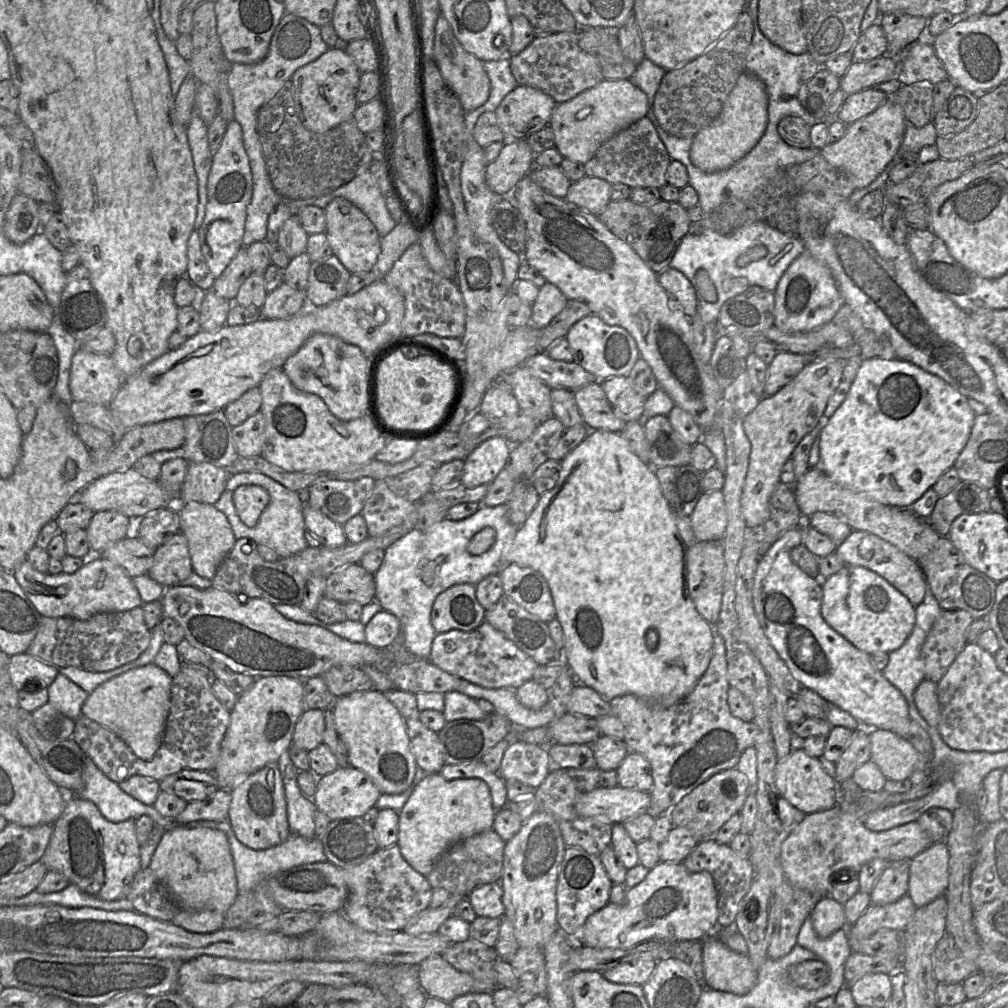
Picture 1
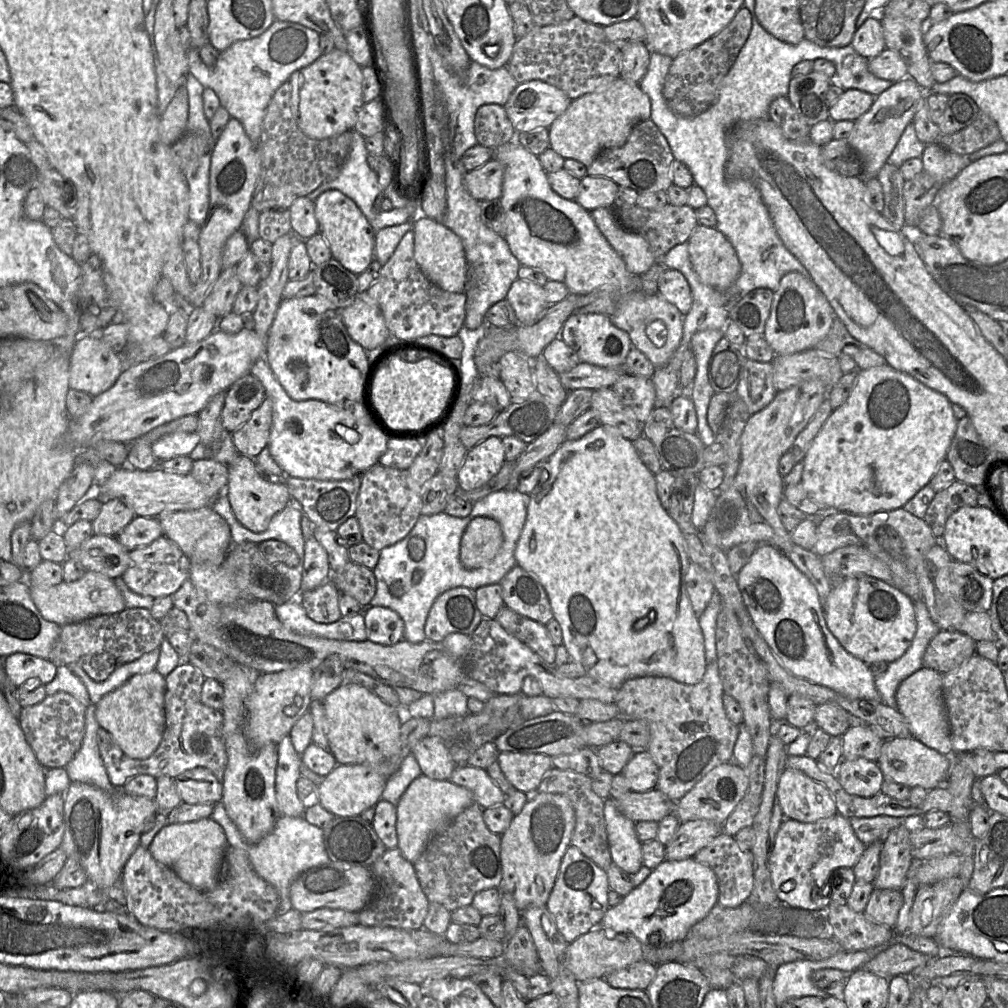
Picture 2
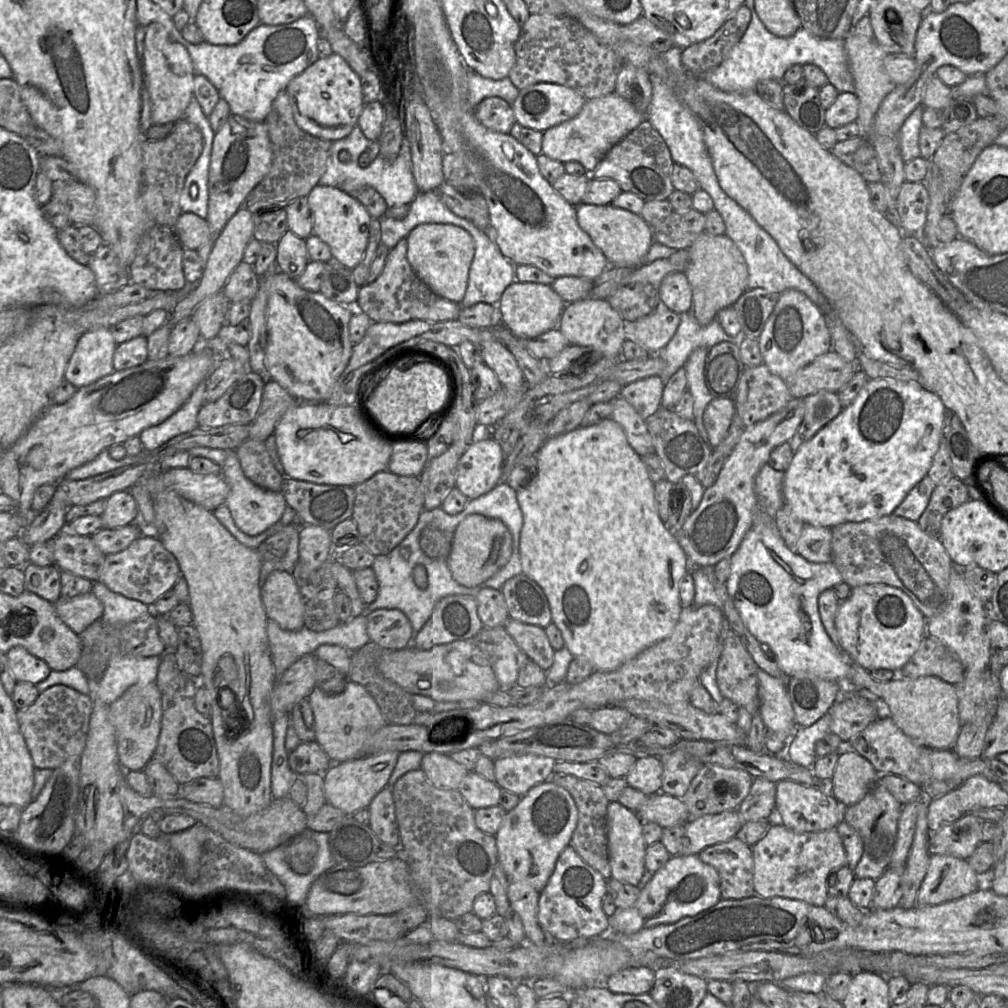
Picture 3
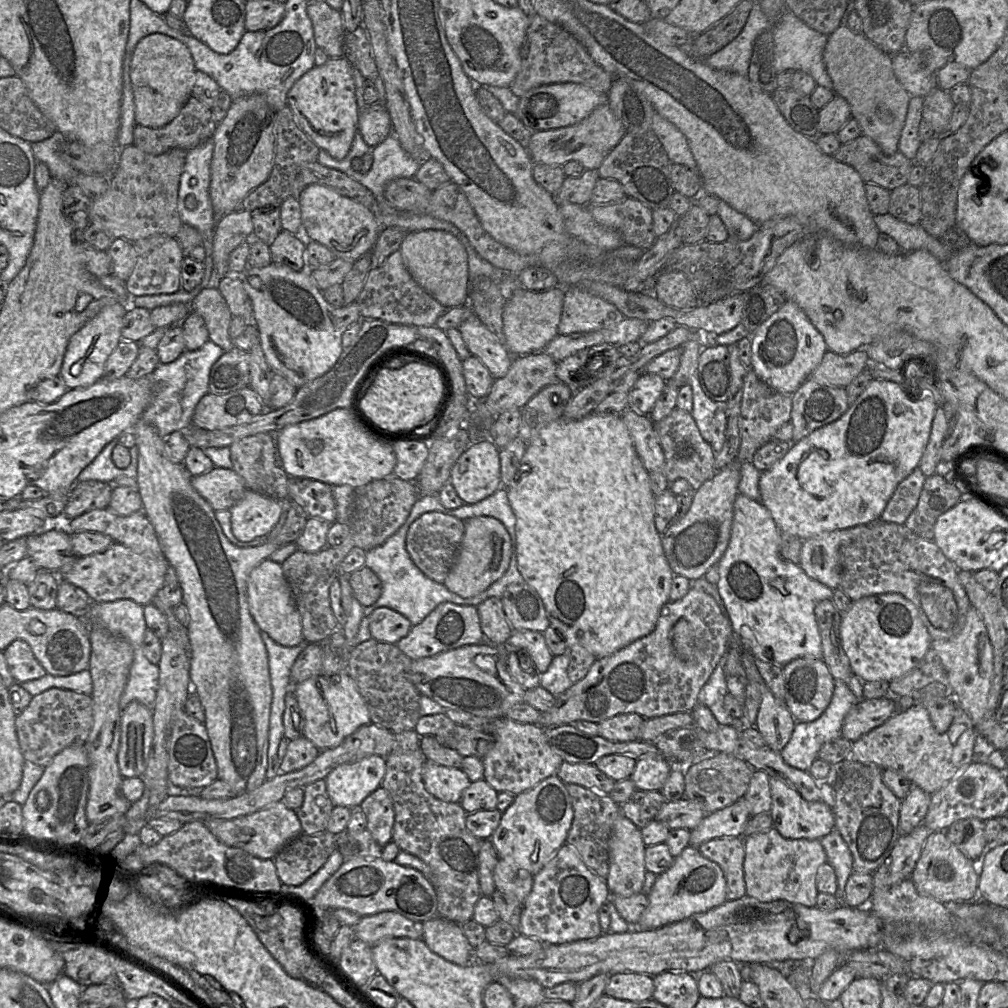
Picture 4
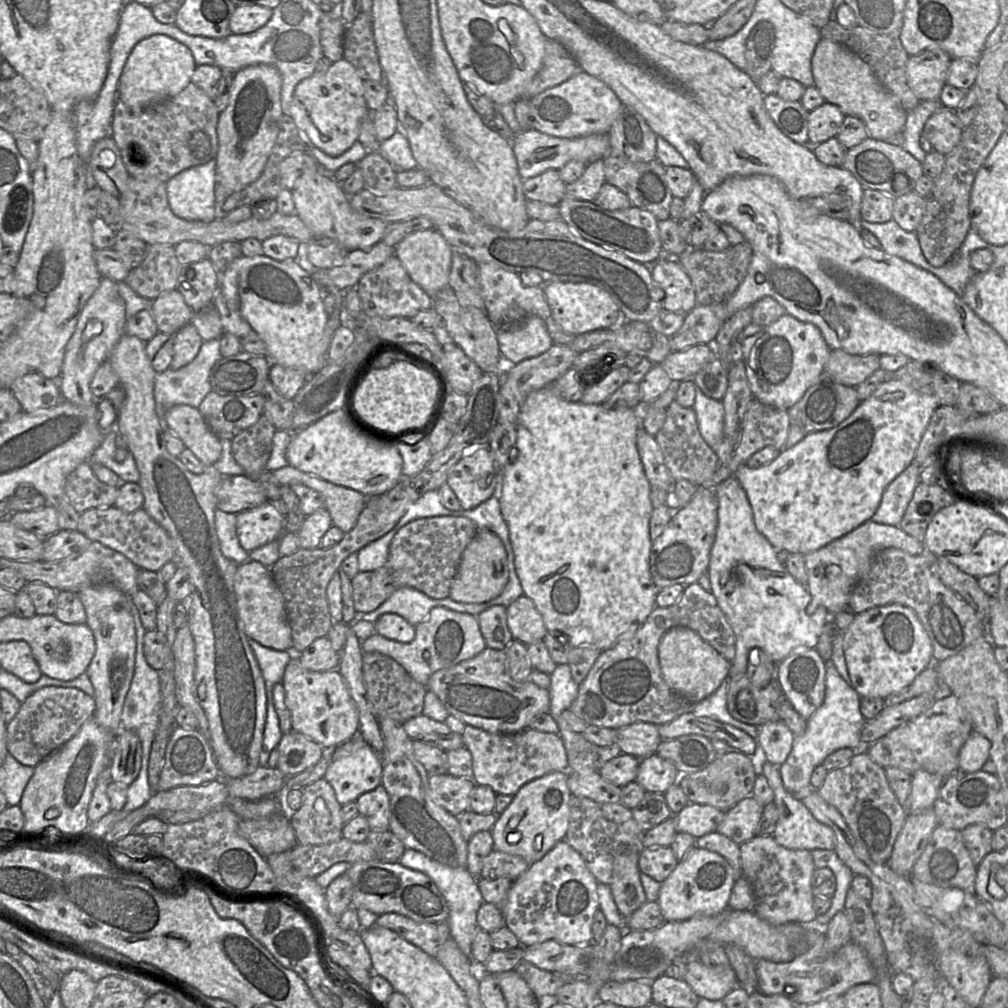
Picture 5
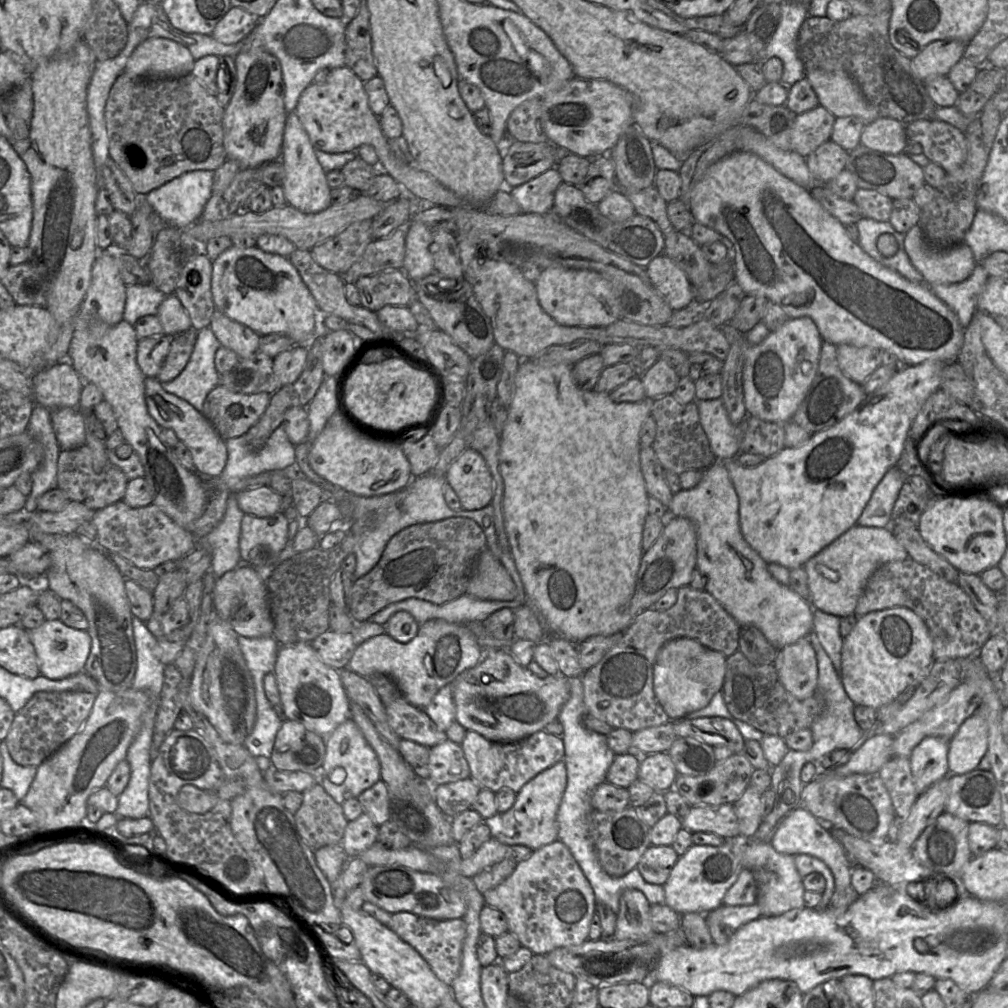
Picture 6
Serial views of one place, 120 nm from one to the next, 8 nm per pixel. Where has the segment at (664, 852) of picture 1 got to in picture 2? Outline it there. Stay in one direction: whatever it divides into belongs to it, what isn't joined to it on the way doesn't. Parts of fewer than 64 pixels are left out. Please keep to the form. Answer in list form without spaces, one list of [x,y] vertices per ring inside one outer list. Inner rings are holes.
[[[699,819],[681,822],[673,839],[666,846],[666,860],[682,861],[694,858],[721,832],[722,826],[711,820]]]

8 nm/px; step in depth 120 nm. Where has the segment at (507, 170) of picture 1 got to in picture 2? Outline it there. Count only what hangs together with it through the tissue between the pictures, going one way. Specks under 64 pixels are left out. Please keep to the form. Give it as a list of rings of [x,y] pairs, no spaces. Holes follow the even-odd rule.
[[[491,159],[483,166],[467,172],[463,183],[469,194],[478,201],[499,200],[503,176],[503,165]]]

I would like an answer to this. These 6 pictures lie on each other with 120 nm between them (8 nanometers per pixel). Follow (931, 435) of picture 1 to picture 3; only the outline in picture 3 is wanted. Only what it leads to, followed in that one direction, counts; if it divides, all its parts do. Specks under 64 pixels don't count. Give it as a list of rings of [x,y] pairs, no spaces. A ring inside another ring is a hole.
[[[891,378],[868,379],[854,401],[845,407],[832,421],[822,427],[811,439],[794,452],[789,467],[784,471],[784,506],[805,524],[833,528],[846,522],[863,522],[891,515],[903,502],[913,487],[927,476],[933,458],[942,441],[945,413],[947,409],[940,397],[924,389],[918,381],[903,382]]]

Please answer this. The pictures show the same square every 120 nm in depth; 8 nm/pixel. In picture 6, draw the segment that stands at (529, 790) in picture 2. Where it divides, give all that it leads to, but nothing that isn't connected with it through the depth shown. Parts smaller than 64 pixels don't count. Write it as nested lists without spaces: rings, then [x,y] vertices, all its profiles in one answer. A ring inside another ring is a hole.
[[[467,730],[460,744],[472,778],[481,788],[497,792],[509,788],[517,793],[521,787],[543,770],[563,760],[564,744],[561,736],[545,730],[535,732],[515,742],[493,742],[475,731]]]

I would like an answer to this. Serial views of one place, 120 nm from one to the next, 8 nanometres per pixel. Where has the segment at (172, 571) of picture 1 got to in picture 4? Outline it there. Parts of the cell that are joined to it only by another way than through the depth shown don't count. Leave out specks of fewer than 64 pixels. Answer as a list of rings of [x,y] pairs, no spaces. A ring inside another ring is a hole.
[[[114,542],[102,552],[77,558],[71,570],[59,574],[58,577],[83,589],[94,602],[130,599],[145,606],[152,603],[153,598],[165,585],[165,574],[169,567],[164,555],[147,557]]]

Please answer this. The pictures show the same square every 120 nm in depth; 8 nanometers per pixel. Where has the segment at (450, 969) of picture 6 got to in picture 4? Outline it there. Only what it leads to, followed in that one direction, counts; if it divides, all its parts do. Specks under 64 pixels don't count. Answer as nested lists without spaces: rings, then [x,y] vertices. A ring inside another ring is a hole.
[[[394,911],[361,917],[354,927],[355,938],[372,946],[389,938],[423,939],[423,923]]]

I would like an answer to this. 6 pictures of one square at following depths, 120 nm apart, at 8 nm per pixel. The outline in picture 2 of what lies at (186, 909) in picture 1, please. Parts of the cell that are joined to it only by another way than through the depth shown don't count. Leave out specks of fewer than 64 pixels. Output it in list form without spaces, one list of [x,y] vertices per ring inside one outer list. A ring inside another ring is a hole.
[[[211,818],[168,824],[156,834],[149,847],[155,860],[171,868],[184,882],[200,891],[211,891],[217,886],[227,849],[223,828]]]

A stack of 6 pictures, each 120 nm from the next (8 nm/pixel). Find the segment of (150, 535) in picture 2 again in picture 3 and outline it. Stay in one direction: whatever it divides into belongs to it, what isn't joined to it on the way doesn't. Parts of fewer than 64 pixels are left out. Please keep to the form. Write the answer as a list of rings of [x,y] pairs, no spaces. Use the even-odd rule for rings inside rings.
[[[136,521],[120,528],[102,528],[91,535],[91,538],[105,555],[110,555],[125,550],[141,535],[142,524]]]

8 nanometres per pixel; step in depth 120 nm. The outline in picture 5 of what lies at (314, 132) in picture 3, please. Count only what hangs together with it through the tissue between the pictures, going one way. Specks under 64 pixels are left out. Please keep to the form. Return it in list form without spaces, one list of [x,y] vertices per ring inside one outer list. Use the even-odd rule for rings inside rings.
[[[345,59],[331,63],[325,73],[314,73],[295,87],[289,116],[310,146],[331,157],[347,151],[359,138],[360,128],[369,110],[364,91],[364,80],[354,66]]]

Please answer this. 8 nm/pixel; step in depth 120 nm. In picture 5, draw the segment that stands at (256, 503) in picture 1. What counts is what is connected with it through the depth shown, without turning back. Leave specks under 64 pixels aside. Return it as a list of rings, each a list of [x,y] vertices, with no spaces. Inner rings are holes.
[[[274,502],[242,511],[236,517],[236,532],[240,545],[251,552],[279,539],[283,533],[283,516]]]

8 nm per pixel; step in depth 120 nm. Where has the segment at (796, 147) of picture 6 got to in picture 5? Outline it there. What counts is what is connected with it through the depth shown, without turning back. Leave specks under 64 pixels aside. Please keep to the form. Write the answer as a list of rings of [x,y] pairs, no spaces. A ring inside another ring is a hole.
[[[824,102],[809,112],[808,143],[818,145],[832,137],[836,137],[845,115],[840,108],[829,102]]]

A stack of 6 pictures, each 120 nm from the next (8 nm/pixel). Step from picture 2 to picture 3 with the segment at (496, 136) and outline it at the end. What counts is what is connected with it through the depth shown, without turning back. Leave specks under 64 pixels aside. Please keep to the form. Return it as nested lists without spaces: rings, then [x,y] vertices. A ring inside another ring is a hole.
[[[500,97],[483,99],[475,108],[474,115],[486,128],[503,134],[510,134],[516,122],[512,105]]]

